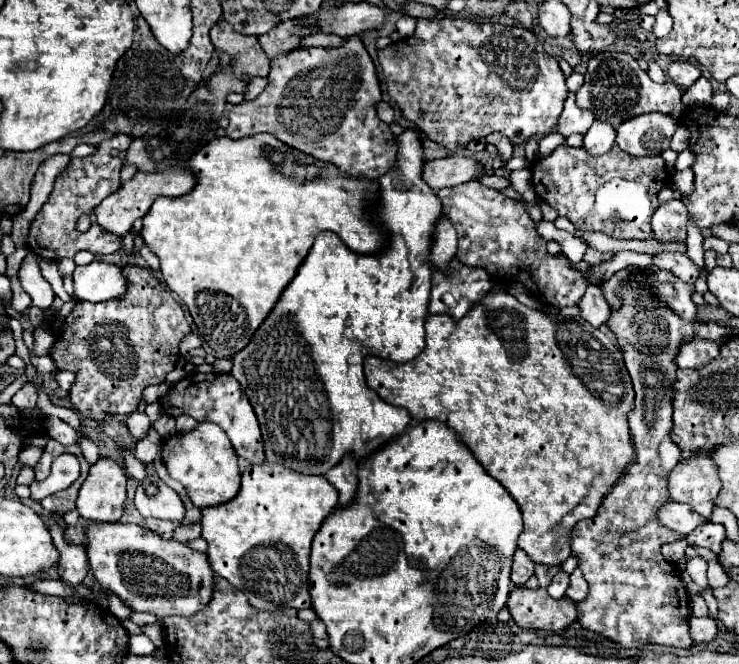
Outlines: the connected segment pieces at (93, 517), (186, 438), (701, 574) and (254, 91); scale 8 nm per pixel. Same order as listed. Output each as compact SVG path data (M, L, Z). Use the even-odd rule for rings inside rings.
M100 459L84 479L76 509L88 521L120 521L126 499L126 473L112 459Z
M200 423L190 433L170 437L162 449L162 461L166 463L170 477L184 485L192 503L200 509L228 503L238 495L240 489L238 457L226 433L214 423Z
M692 557L686 563L686 573L692 577L692 581L700 587L700 589L708 589L708 577L706 577L706 561Z
M252 79L252 81L248 83L246 91L244 91L244 101L256 99L256 97L262 93L264 87L266 87L266 79Z

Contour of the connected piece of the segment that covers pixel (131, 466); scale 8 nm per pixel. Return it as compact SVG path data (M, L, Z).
M120 447L120 454L125 460L124 465L127 471L129 471L127 472L128 475L130 475L130 477L134 477L136 481L143 481L147 476L146 467L144 464L137 460L134 455L134 450Z

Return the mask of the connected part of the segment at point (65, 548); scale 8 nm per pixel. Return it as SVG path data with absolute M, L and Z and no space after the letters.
M46 515L48 519L48 529L54 539L56 549L60 551L60 563L58 563L58 575L68 587L76 587L82 583L82 579L88 573L88 557L84 545L68 545L62 539L62 529L58 521L52 515Z

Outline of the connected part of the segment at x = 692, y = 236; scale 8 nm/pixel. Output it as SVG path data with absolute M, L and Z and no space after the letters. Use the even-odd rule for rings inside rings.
M692 221L688 223L686 243L688 243L686 255L696 263L696 267L700 271L704 271L704 237L700 235L700 229L696 229L696 223L692 223Z

